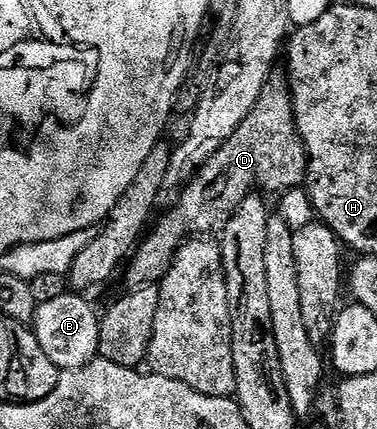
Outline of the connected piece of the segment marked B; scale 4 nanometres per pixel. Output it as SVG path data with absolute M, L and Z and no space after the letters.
M68 291L57 299L40 304L35 311L33 332L41 351L60 371L79 369L96 360L99 352L100 314L86 301L86 296Z

